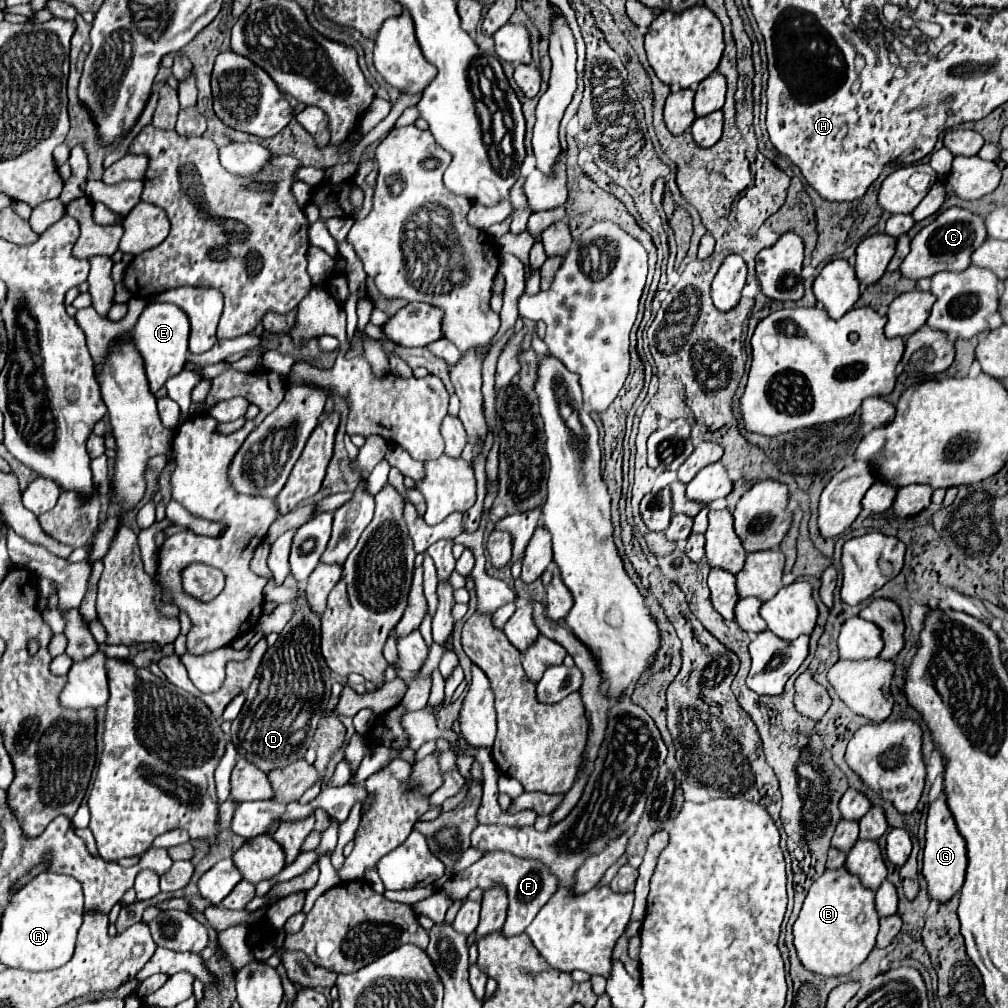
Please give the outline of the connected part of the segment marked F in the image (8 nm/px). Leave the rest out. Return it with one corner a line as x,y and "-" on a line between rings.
486,854
476,864
468,866
464,872
454,874
444,882
446,892
454,900
466,899
469,892
475,888
490,890
494,886
502,886
508,894
508,918
502,928
502,934
506,938
512,938
522,934
530,926
538,910
548,902
550,894
554,892
556,882
554,882
554,876
546,870
546,866
542,866
542,862
522,862
512,854

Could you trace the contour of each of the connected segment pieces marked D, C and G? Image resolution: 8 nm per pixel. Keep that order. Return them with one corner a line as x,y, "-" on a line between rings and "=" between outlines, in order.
292,574
286,576
282,586
298,592
292,600
294,616
280,632
280,638
266,650
246,702
230,728
230,740
238,754
264,772
288,766
306,754
332,688
332,674
320,652
320,616
310,608
300,582
=
948,208
934,222
924,226
910,244
910,254
904,258
900,272
904,278
926,278
942,270
964,270
970,266
970,254
986,240
984,218
964,208
=
942,794
934,804
930,804
928,824
926,824
922,876
928,884
930,900
938,900
940,904
948,902
956,892
960,892
960,888
964,884
964,872
966,872
966,844
964,844
964,838
958,834
956,822
954,822
954,818
946,806
946,798

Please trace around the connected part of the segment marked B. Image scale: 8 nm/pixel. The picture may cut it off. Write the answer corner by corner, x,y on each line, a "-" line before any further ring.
826,870
808,890
808,896
804,900
804,906
800,910
798,920
792,926
792,934
794,934
794,946
798,952
798,958
802,962
802,966
812,972
812,974
820,974
820,976
846,976
850,974
856,966
860,966
868,954
872,952
874,944
876,944
876,934
878,934
878,914
874,908
874,892
866,890
858,878
854,878
852,874
844,870

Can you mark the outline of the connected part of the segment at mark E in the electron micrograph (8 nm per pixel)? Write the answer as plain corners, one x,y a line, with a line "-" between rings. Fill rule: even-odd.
150,302
140,314
132,330
132,342
144,360
144,370
146,370
146,378
150,382
152,394
156,394
166,384
168,378
182,372
186,354
188,354
188,334
190,334
190,322
186,314
174,304

